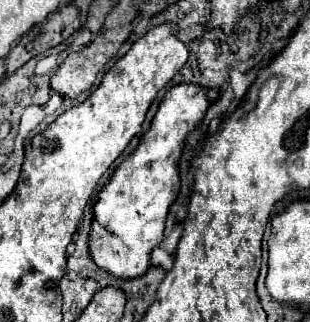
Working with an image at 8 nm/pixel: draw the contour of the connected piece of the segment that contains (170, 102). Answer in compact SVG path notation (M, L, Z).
M186 83L172 87L162 99L150 129L142 135L134 153L116 167L110 181L98 191L94 217L110 237L90 235L90 257L110 275L132 279L148 271L150 251L162 241L168 209L180 191L178 159L182 155L184 139L200 123L208 105L202 87Z

